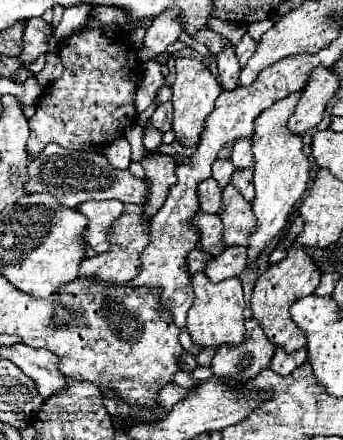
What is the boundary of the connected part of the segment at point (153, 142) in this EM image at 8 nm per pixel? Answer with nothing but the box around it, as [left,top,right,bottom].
[144,123,162,153]

